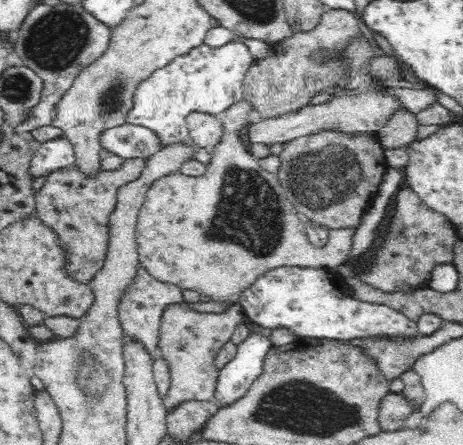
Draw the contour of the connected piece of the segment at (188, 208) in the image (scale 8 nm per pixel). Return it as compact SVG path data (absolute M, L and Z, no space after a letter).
M241 101L233 107L228 108L228 111L220 115L220 120L223 123L224 135L216 148L211 149L212 161L207 165L208 170L206 170L204 176L196 178L193 176L186 176L182 172L176 172L176 174L172 174L172 176L166 176L166 178L162 178L162 180L158 180L158 182L156 182L156 184L154 184L146 193L144 204L142 208L140 208L137 216L134 232L135 243L137 246L138 258L156 280L173 284L181 290L196 290L196 292L199 292L200 294L211 297L212 300L231 301L234 299L234 301L236 301L240 296L240 291L248 288L248 286L250 286L260 275L263 275L265 272L272 269L280 268L282 266L299 266L332 270L333 267L338 265L342 266L345 256L349 253L353 229L344 228L333 230L333 240L320 248L313 247L306 241L305 234L303 233L303 224L298 217L299 214L296 212L296 209L288 203L288 199L286 199L278 179L274 174L265 172L265 169L259 166L258 161L247 154L247 146L244 146L241 142L242 139L239 138L240 131L246 129L249 124L247 119L247 113L249 111L248 105Z

